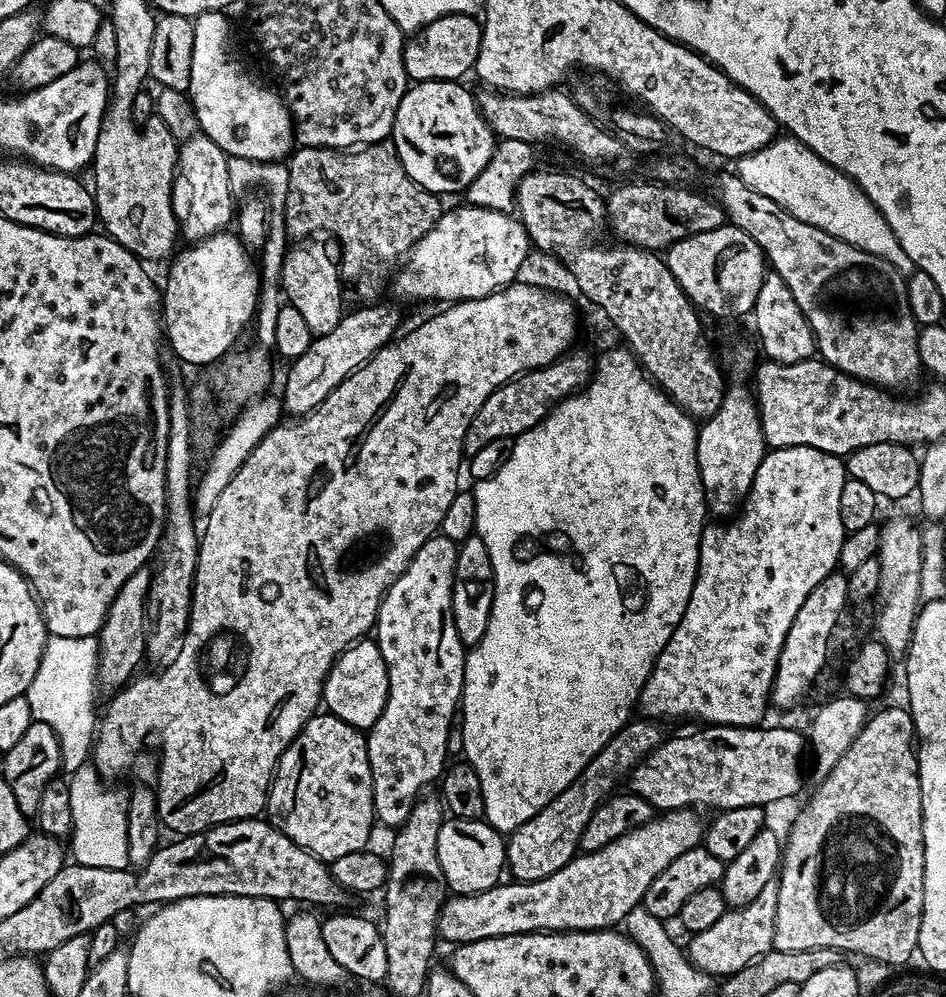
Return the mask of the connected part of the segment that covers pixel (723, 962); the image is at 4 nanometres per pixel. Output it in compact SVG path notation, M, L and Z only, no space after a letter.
M777 879L767 882L747 905L729 909L708 930L695 932L686 944L688 960L703 972L716 978L731 976L758 957L773 949L774 919L778 906Z

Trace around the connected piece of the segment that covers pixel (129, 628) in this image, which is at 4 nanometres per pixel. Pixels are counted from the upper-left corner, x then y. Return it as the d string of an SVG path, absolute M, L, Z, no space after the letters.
M145 566L134 570L126 582L122 582L122 590L114 598L110 610L106 614L104 624L100 627L100 657L96 667L96 683L101 693L115 694L137 675L140 663L146 660L148 642L148 591L152 585L151 567Z

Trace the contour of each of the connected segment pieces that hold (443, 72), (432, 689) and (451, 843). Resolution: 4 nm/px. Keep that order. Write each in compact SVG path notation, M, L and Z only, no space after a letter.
M463 12L438 18L425 24L419 32L411 33L404 46L404 69L409 81L454 80L459 81L473 71L480 49L482 24L475 15Z
M442 534L431 536L420 547L418 554L414 554L414 558L406 566L406 570L393 582L388 593L380 600L380 609L376 615L374 639L377 646L382 650L382 658L386 662L386 670L388 671L388 701L382 710L382 714L378 714L378 722L374 722L374 726L367 729L366 739L368 742L370 770L372 771L372 810L375 819L379 823L381 820L382 823L389 824L389 829L392 830L399 828L402 822L406 822L412 805L416 803L421 793L427 789L424 787L432 783L435 785L441 779L442 773L446 768L444 759L448 756L448 731L451 728L453 731L454 717L457 715L460 707L460 696L464 692L464 658L466 649L464 643L458 638L458 630L454 630L454 618L452 617L452 583L454 582L454 574L456 573L454 562L456 561L457 547L457 541L446 538Z
M483 818L445 819L442 830L438 830L438 866L442 866L447 891L458 896L473 896L496 887L506 872L505 847L505 837Z

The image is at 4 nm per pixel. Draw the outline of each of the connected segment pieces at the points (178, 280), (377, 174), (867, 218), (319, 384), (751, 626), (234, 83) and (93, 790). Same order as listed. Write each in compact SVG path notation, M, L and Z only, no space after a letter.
M228 230L216 232L184 247L188 248L181 247L171 257L167 265L168 281L162 284L162 324L166 329L167 343L168 340L172 343L169 344L170 351L185 365L212 364L220 359L223 361L233 351L232 343L239 338L240 331L248 323L253 323L260 303L260 274L257 265L253 257L252 260L248 257L251 256L249 249L244 247L239 236Z
M391 139L379 140L376 144L365 144L355 150L341 150L339 148L302 148L297 147L295 151L287 157L288 165L288 189L286 190L286 206L284 207L284 226L292 238L308 238L315 228L325 228L328 232L333 232L336 235L336 240L340 243L340 256L338 252L338 267L340 269L340 282L343 291L349 297L360 300L356 302L368 302L372 295L380 288L380 276L376 271L380 268L380 263L383 260L392 260L403 257L410 249L426 235L438 222L442 211L440 205L441 197L434 192L428 192L422 186L418 186L410 178L410 174L406 174L406 170L402 166L402 162L396 153L396 147L392 145Z
M787 134L777 135L765 148L735 161L734 171L750 190L758 190L758 194L778 202L794 218L810 222L810 226L818 226L826 234L834 234L834 238L842 238L842 242L850 242L858 250L890 262L901 274L913 271L910 254L902 250L894 230L890 230L886 218L866 198L864 191L845 172L818 158L801 140Z
M380 304L377 308L368 307L372 306L360 306L357 312L349 311L341 316L338 326L334 326L330 334L313 338L306 354L287 365L282 408L289 417L299 418L314 411L349 374L358 371L373 354L397 335L396 327L400 324L398 309L388 304Z
M790 446L789 448L774 448L765 451L762 462L758 466L758 474L754 474L754 482L748 491L748 497L744 499L742 511L731 522L712 522L705 527L704 532L700 535L700 561L698 562L698 570L696 571L696 581L694 582L694 590L690 594L690 602L686 602L686 614L682 614L682 622L678 622L678 626L674 630L674 634L670 638L670 642L662 650L662 654L658 654L656 664L652 668L650 678L646 678L646 686L642 686L642 694L638 701L638 708L645 717L651 718L656 722L665 722L664 720L701 720L699 723L704 726L714 724L734 724L737 728L751 728L759 725L760 720L764 716L764 711L770 708L770 693L772 683L774 682L774 674L778 670L778 654L782 654L782 642L786 642L786 630L790 630L790 622L794 622L794 614L798 614L798 610L802 606L802 602L806 602L806 594L810 594L810 590L814 590L814 586L818 586L818 582L822 582L822 578L826 578L831 572L837 571L840 563L840 551L842 550L842 542L846 535L842 526L842 514L838 514L838 501L842 499L842 486L846 479L846 464L839 456L832 456L829 452L822 450L814 450L810 446Z
M223 11L203 12L192 20L194 58L190 61L190 86L187 95L196 112L199 131L209 136L229 157L250 158L258 162L283 161L294 148L292 115L288 112L288 105L284 103L279 91L271 92L244 69L243 62L232 49L232 24L224 16L227 15Z
M89 770L84 780L72 780L70 790L70 814L72 831L70 856L75 863L82 866L102 866L103 868L128 868L126 855L126 818L128 806L123 795L119 796L112 788L107 788L99 772Z

